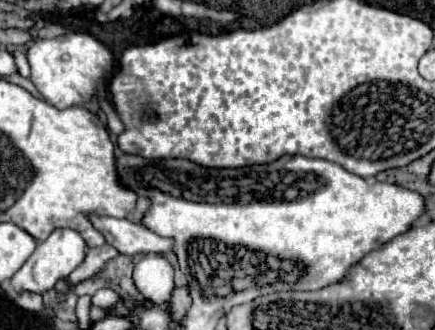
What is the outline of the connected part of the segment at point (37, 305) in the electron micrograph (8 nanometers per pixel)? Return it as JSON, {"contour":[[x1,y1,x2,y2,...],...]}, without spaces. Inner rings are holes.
{"contour":[[20,293,16,297,16,305,22,307,24,311,30,311,30,313,40,313,46,309,42,295,38,295,38,293]]}

